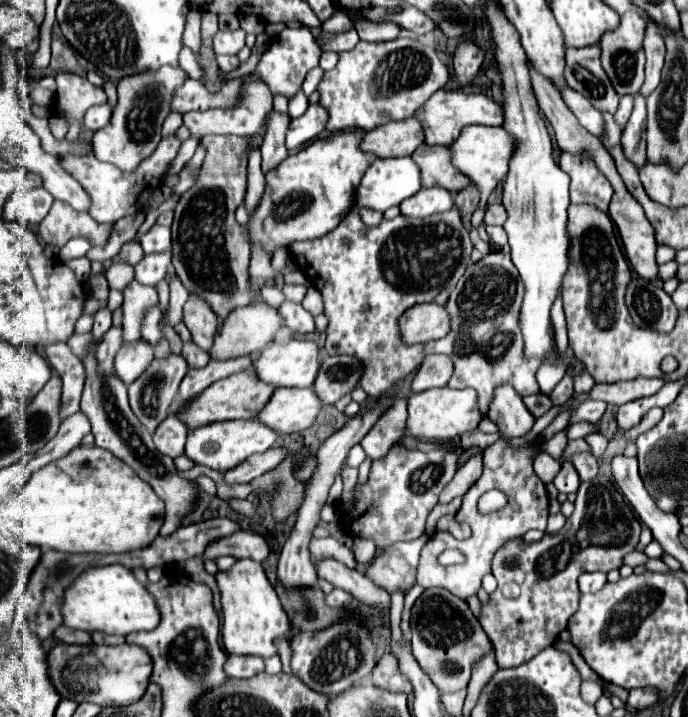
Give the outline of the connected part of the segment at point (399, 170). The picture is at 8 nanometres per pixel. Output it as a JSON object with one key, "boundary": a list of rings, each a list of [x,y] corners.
{"boundary":[[[388,158],[388,160],[376,160],[370,164],[366,170],[362,184],[356,188],[356,208],[368,208],[368,210],[378,210],[386,212],[392,206],[398,206],[404,198],[416,194],[422,188],[420,184],[420,170],[412,162],[412,158]]]}

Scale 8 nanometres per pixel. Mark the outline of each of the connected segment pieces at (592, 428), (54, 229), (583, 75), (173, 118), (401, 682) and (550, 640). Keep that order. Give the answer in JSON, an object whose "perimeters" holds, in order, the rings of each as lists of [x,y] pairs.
{"perimeters":[[[[572,424],[568,430],[568,440],[576,440],[576,438],[584,438],[592,432],[598,432],[596,424]]],[[[54,200],[50,212],[40,222],[40,236],[46,244],[62,248],[72,236],[88,236],[92,246],[104,246],[112,234],[110,224],[100,224],[92,220],[86,212],[76,212],[68,208],[62,200]]],[[[598,46],[568,48],[564,74],[568,86],[580,92],[596,110],[610,112],[610,114],[616,112],[620,98],[600,64]]],[[[172,112],[172,114],[166,118],[166,122],[164,122],[162,134],[164,134],[164,136],[170,136],[170,134],[174,134],[174,132],[176,132],[180,126],[182,126],[182,114]]],[[[384,654],[378,664],[372,670],[372,682],[378,688],[390,690],[390,692],[412,692],[412,684],[406,680],[406,676],[398,670],[398,660],[392,654]]],[[[596,476],[578,488],[576,510],[556,534],[546,534],[536,544],[508,542],[492,562],[498,588],[490,604],[482,604],[482,628],[496,650],[500,668],[528,662],[536,652],[552,646],[578,608],[578,576],[584,572],[610,572],[622,566],[622,558],[636,550],[640,520],[608,476]]]]}

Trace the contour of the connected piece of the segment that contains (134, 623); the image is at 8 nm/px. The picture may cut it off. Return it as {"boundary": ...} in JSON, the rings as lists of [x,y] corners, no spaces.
{"boundary":[[[120,564],[84,570],[82,576],[64,590],[60,612],[64,626],[68,628],[122,636],[138,630],[152,630],[160,622],[160,612],[146,586],[142,586],[134,574]]]}

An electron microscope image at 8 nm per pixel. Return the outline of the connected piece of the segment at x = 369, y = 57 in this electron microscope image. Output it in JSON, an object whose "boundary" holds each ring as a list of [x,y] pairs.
{"boundary":[[[400,36],[392,42],[358,42],[354,50],[340,52],[336,68],[326,72],[318,86],[320,102],[330,112],[326,130],[374,130],[392,120],[406,120],[446,82],[448,68],[438,58],[438,52],[416,38]]]}

